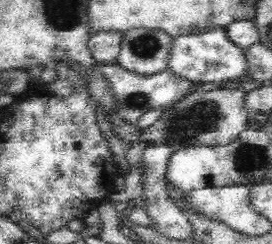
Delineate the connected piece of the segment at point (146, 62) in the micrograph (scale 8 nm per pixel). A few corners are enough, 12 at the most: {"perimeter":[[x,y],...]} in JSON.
{"perimeter":[[123,34],[118,64],[145,76],[168,70],[173,38]]}

